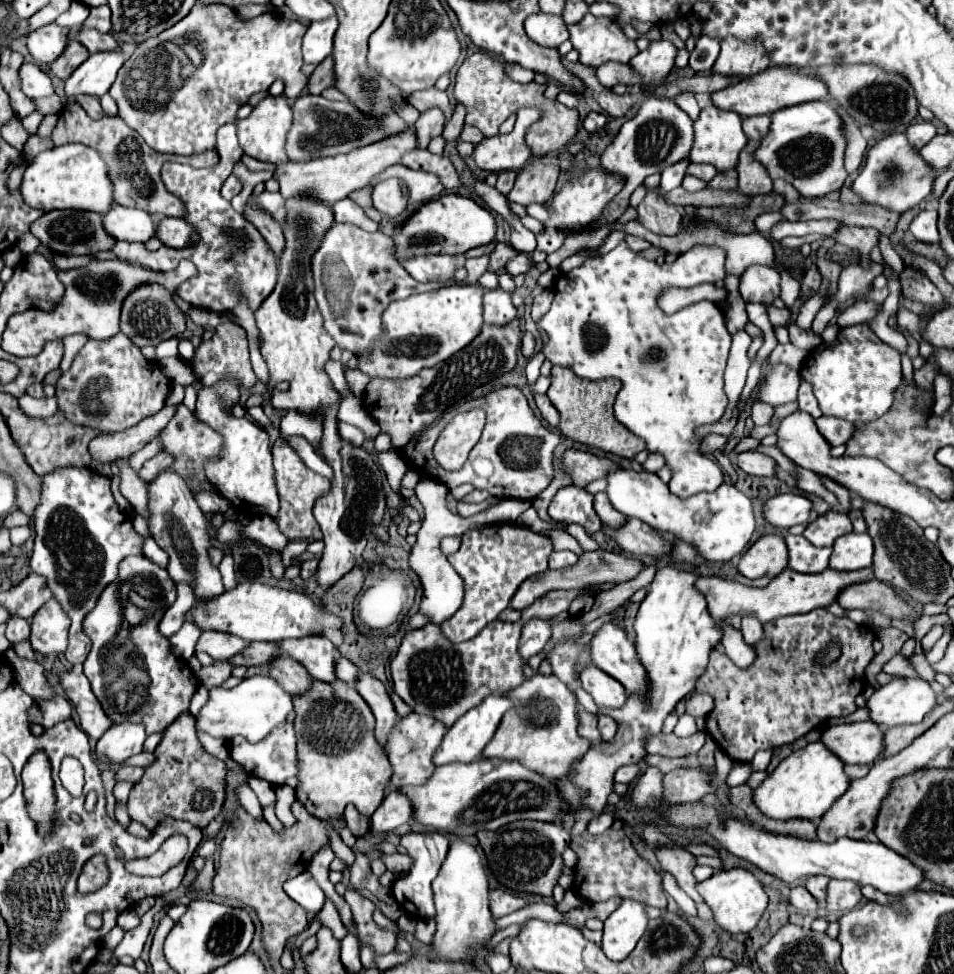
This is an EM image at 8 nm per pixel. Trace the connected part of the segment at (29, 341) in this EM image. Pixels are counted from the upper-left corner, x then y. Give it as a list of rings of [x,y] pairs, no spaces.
[[[92,261],[88,267],[60,271],[58,277],[66,287],[66,295],[64,295],[62,303],[50,313],[24,311],[20,315],[12,315],[10,323],[4,331],[2,349],[16,357],[32,357],[32,355],[38,355],[48,341],[64,339],[66,335],[74,335],[74,333],[84,333],[92,339],[106,341],[106,339],[114,337],[116,333],[120,333],[118,321],[120,321],[122,299],[136,285],[154,281],[154,283],[162,283],[164,287],[170,287],[170,291],[174,291],[180,283],[184,283],[196,275],[198,275],[198,271],[190,261],[182,261],[178,269],[168,271],[168,273],[154,273],[150,269],[144,269],[144,267],[138,267],[132,263],[124,263],[124,261]]]

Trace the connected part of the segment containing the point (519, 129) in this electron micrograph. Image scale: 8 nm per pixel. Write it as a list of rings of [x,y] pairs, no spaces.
[[[524,107],[516,113],[516,125],[514,131],[508,135],[496,135],[490,139],[482,139],[474,147],[474,161],[480,169],[488,173],[500,173],[506,169],[520,171],[528,159],[530,159],[530,147],[524,141],[526,131],[530,125],[542,119],[542,113],[538,109]]]

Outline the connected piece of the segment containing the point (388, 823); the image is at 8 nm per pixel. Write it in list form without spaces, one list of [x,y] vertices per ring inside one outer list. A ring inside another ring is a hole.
[[[392,789],[382,805],[374,811],[372,819],[372,831],[392,831],[398,829],[400,825],[408,823],[414,815],[414,805],[410,803],[410,797],[406,793],[402,793],[400,789]]]

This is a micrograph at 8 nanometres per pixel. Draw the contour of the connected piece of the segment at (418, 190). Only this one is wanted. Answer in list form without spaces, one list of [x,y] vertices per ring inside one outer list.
[[[392,165],[388,169],[384,169],[380,175],[376,175],[372,179],[372,187],[384,179],[390,179],[390,177],[396,177],[396,179],[402,179],[408,187],[408,193],[410,193],[410,201],[414,203],[426,203],[426,201],[432,201],[436,199],[444,187],[440,183],[440,179],[436,175],[430,175],[430,173],[424,173],[424,171],[414,171],[414,169],[408,169],[408,167],[402,167],[402,165]]]

